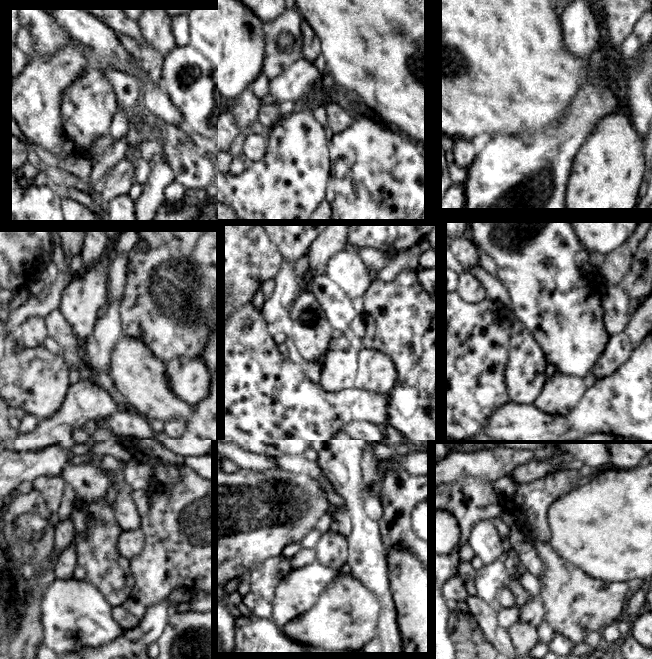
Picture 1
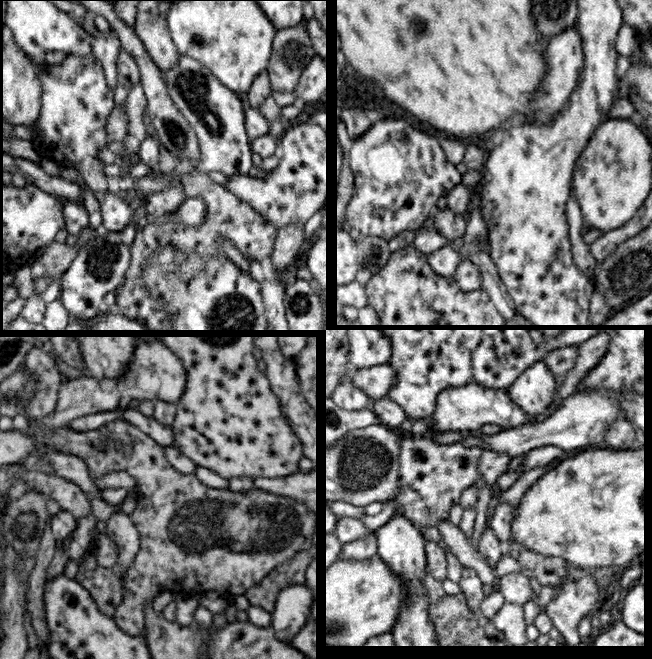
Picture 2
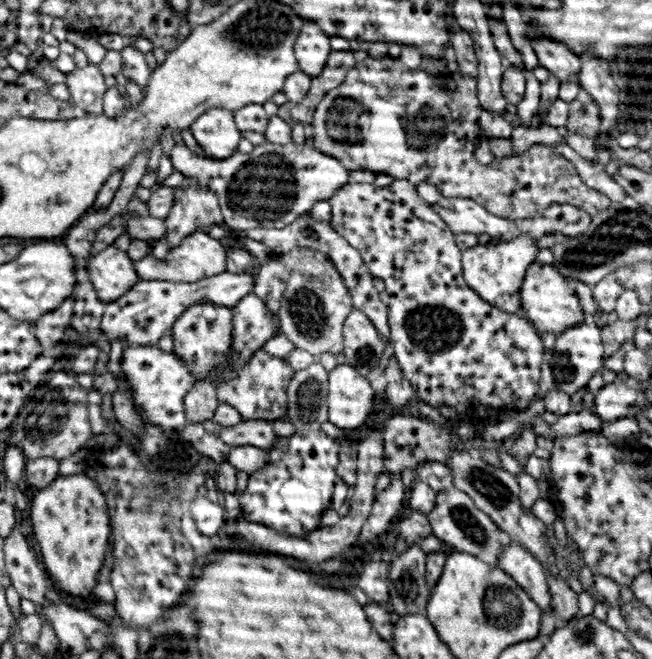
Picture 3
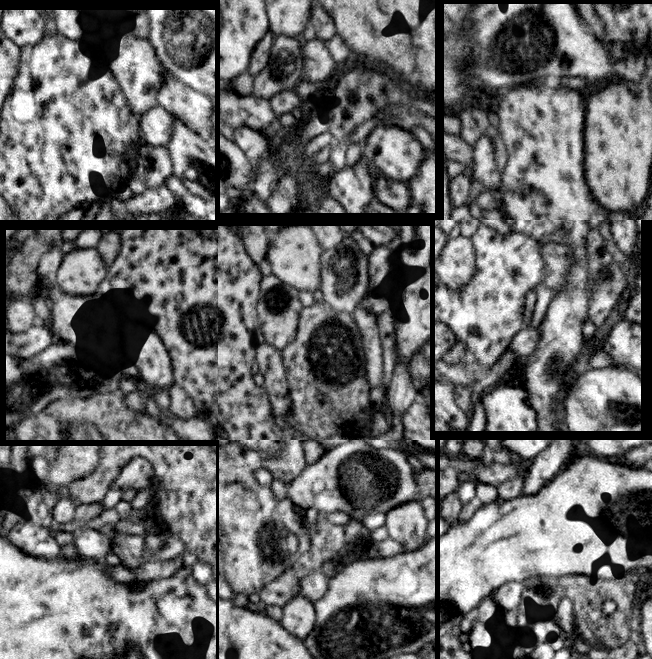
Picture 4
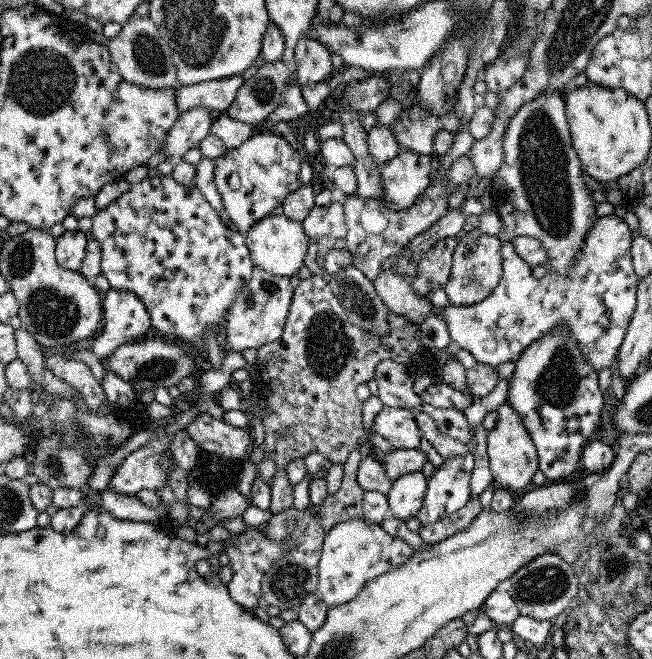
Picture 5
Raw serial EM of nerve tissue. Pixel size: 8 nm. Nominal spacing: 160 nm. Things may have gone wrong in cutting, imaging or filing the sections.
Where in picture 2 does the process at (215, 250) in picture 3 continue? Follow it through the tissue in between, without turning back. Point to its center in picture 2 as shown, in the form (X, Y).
(468, 408)

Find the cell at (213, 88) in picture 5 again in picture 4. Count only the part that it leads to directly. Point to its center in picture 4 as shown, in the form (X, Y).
(155, 126)

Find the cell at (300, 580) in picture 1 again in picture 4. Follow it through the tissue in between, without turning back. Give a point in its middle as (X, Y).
(298, 616)

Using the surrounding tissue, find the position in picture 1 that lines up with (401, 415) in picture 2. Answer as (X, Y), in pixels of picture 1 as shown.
(417, 434)

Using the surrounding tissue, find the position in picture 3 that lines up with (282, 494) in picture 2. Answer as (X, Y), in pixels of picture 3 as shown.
(337, 169)

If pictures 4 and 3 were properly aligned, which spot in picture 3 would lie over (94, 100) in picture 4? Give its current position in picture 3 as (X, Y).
(587, 533)

